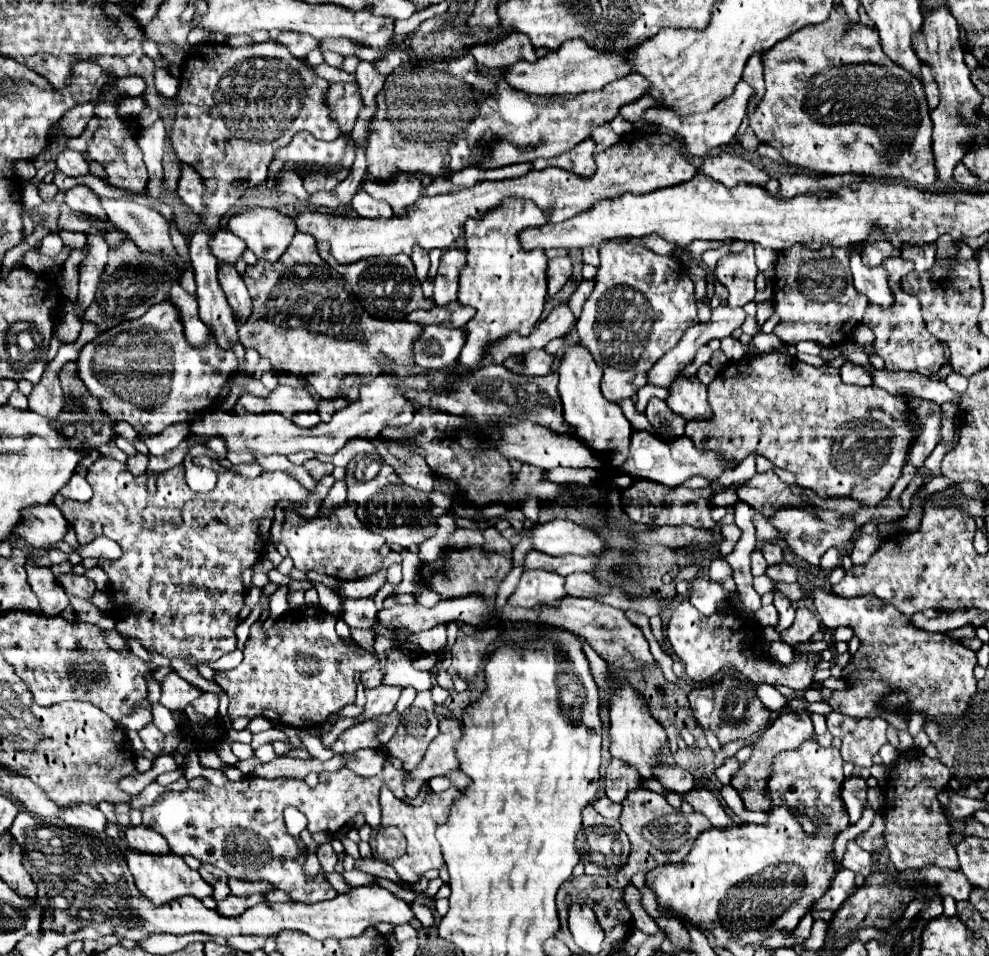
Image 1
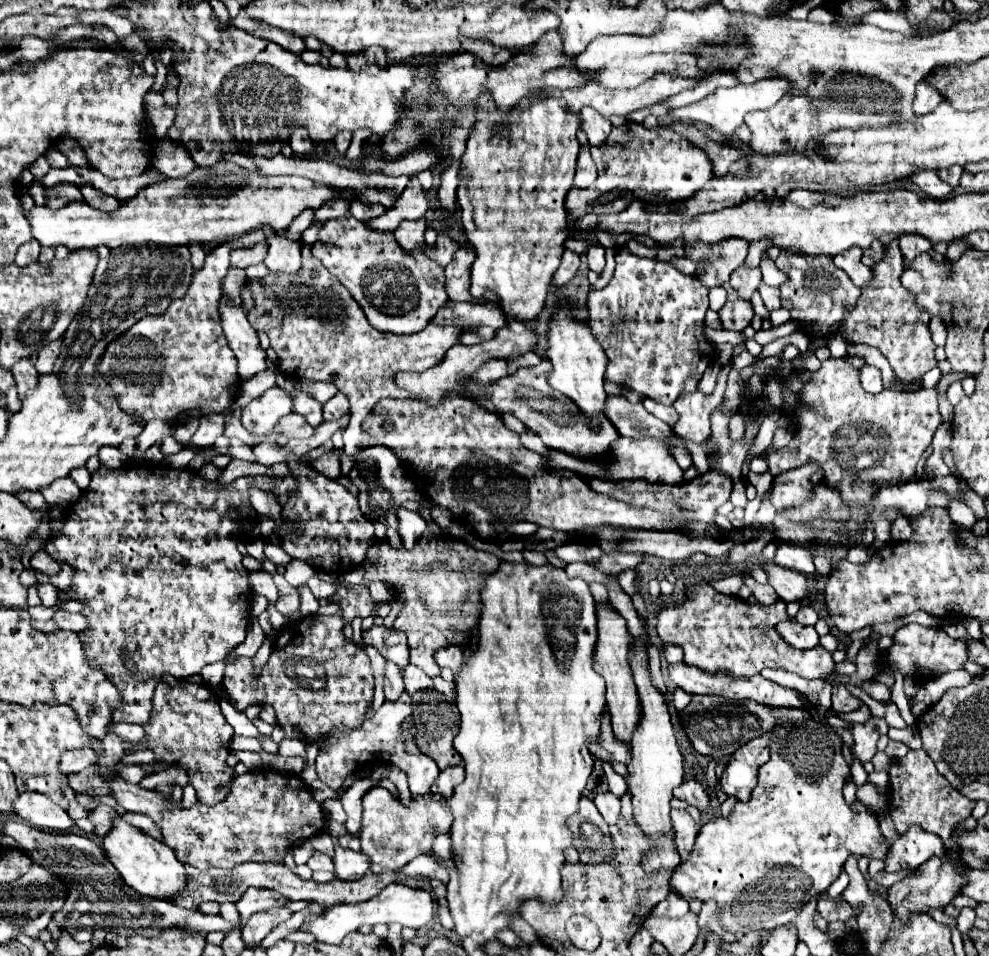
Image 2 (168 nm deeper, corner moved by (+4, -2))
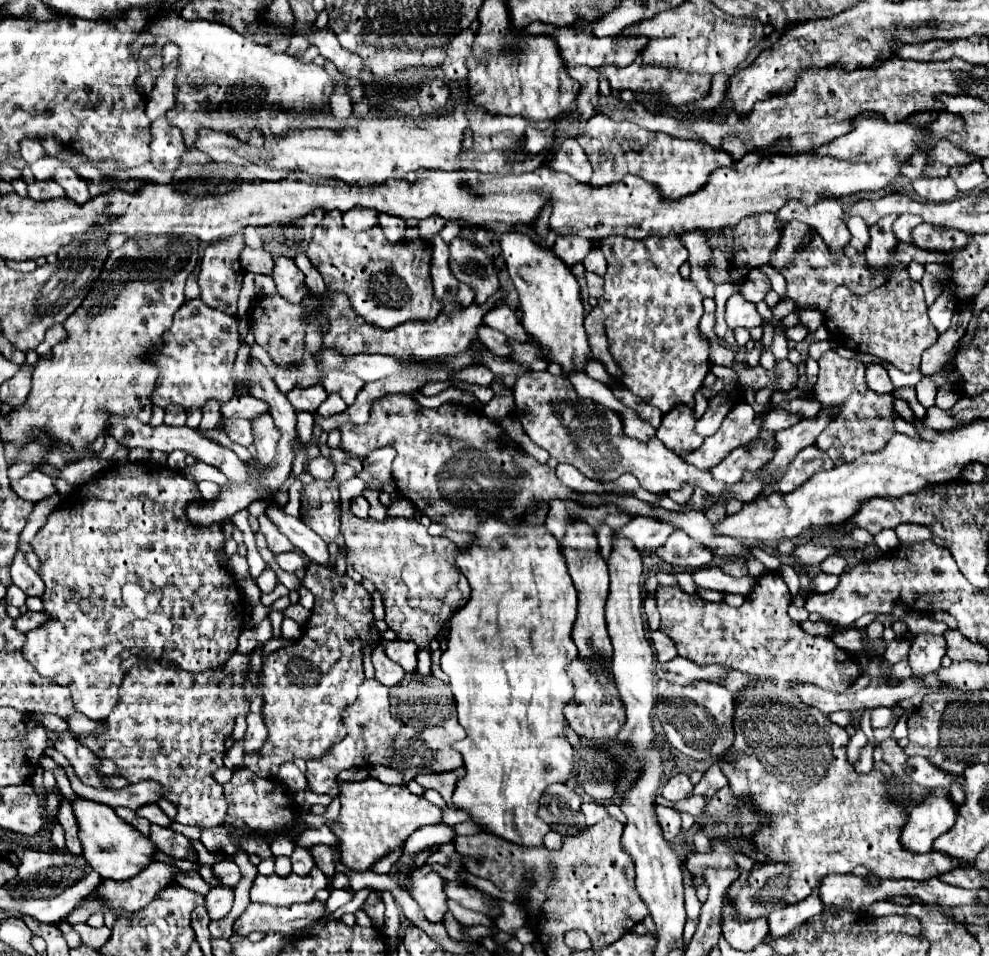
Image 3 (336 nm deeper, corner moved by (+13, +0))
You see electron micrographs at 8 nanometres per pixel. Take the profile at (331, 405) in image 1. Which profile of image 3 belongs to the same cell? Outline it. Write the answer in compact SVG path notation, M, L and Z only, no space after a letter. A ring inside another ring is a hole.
M329 394L329 398L319 406L317 412L321 416L335 416L335 414L345 412L345 408L347 408L347 404L343 402L343 398L339 394Z

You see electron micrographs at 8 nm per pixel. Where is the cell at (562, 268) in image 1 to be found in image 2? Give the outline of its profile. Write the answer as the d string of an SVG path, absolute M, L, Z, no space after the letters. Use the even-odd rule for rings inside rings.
M564 250L564 254L562 254L562 262L560 262L560 266L558 266L556 274L554 274L552 284L554 284L556 288L560 288L560 286L564 286L566 282L570 282L572 276L576 274L578 266L580 266L580 258L578 258L578 254L574 254L574 252L570 252L570 250Z

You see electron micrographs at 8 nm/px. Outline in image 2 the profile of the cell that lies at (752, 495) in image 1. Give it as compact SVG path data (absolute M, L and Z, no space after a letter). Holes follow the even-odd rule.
M806 464L796 470L782 472L774 478L772 490L770 490L770 502L776 510L792 508L804 504L808 500L812 488L820 484L822 472L818 470L818 464Z

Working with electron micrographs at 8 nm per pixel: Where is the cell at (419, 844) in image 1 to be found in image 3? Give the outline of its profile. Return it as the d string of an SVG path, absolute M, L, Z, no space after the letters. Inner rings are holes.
M375 778L361 782L339 782L341 812L331 824L333 834L339 838L341 862L351 870L367 870L371 864L393 852L415 830L441 822L441 810L411 794L405 786L389 786Z

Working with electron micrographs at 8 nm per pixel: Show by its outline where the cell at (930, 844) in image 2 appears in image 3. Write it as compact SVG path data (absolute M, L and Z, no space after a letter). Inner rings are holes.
M933 790L919 806L911 806L909 822L901 832L903 846L917 854L931 852L933 842L955 824L957 816L959 808L951 794Z

